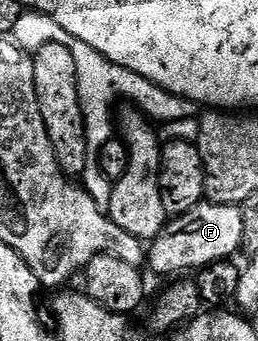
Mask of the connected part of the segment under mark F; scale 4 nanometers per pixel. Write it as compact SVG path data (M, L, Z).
M199 201L185 213L172 217L146 251L150 273L179 276L182 270L198 272L214 262L231 260L240 253L242 212L239 206L222 206L216 202Z

